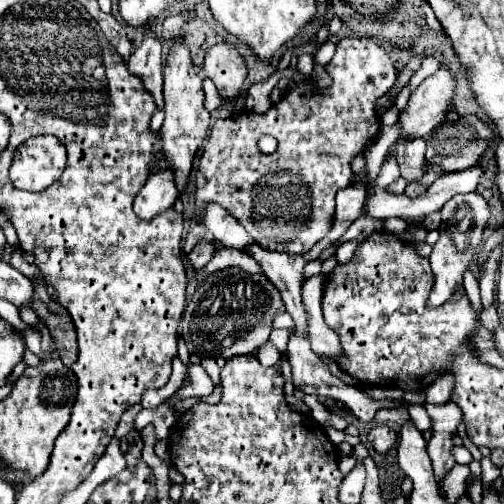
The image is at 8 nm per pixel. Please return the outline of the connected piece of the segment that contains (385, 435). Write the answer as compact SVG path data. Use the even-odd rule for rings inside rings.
M374 426L368 432L368 442L372 444L372 448L378 454L384 454L396 444L396 432L392 428L388 428L388 426Z

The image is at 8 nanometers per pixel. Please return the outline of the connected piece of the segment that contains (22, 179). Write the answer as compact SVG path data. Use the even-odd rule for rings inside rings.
M34 136L18 146L10 168L16 188L44 190L60 178L66 166L66 148L56 136Z

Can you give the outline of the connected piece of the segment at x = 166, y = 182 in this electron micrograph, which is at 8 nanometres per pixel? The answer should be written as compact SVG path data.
M160 168L156 174L150 174L148 180L142 184L142 188L138 190L136 198L134 198L134 212L140 216L140 218L152 218L154 214L170 208L178 198L178 188L176 188L176 182L174 182L174 170L170 168Z

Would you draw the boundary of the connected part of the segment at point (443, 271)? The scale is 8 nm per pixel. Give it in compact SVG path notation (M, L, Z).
M478 192L454 196L446 206L442 206L440 214L442 214L442 224L438 228L440 240L436 242L436 246L430 254L430 264L432 264L432 272L434 272L434 288L430 292L430 298L426 300L426 308L438 308L438 306L446 304L458 292L458 288L462 286L462 280L464 280L464 272L474 262L474 252L476 252L478 244L482 242L484 228L490 220L488 202Z

